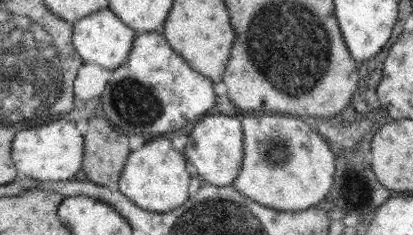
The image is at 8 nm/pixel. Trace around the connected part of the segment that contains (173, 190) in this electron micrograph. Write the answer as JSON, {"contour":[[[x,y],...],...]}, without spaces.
{"contour":[[[157,137],[146,139],[143,147],[131,151],[126,160],[126,166],[122,171],[119,180],[118,191],[123,193],[128,199],[131,199],[138,207],[146,211],[156,213],[166,213],[180,207],[189,198],[188,183],[190,182],[190,174],[186,171],[187,160],[180,150],[174,149],[171,141],[166,137]]]}

